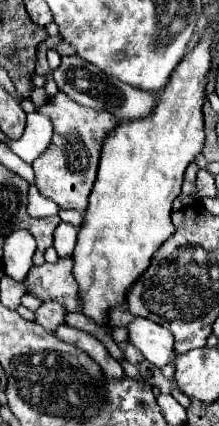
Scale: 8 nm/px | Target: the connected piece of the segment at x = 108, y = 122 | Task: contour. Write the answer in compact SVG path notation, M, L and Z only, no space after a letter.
M57 92L51 104L41 106L43 112L53 122L53 140L51 146L33 162L35 170L35 186L43 198L53 200L63 210L79 210L85 214L87 196L93 188L97 166L99 166L99 148L103 144L109 128L117 124L115 116L107 110L85 108L73 100L69 100L63 92Z

